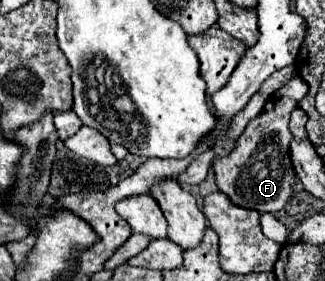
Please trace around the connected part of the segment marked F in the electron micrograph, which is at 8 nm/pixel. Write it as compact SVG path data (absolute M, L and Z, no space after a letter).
M300 76L286 82L268 98L262 112L254 120L250 120L244 134L236 140L232 152L226 154L224 158L214 160L212 168L216 172L216 184L220 192L224 192L236 206L274 214L294 198L298 180L288 154L288 144L292 142L292 132L288 128L288 122L292 110L298 108L300 98L304 98L306 94L308 94L308 84L304 84Z

